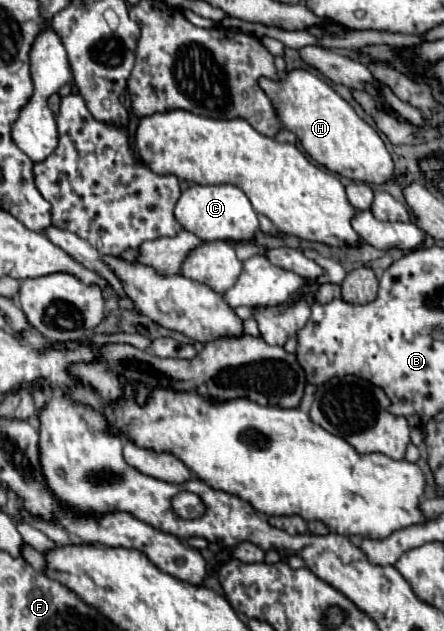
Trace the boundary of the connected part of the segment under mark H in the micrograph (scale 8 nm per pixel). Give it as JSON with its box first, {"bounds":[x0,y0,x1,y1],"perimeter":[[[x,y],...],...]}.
{"bounds":[258,69,394,185],"perimeter":[[[292,69],[280,79],[262,77],[258,83],[262,91],[272,99],[282,127],[300,139],[304,151],[316,163],[324,165],[332,173],[338,173],[340,177],[370,185],[386,183],[392,177],[394,163],[380,135],[368,123],[364,123],[356,111],[322,79],[310,71]]]}

